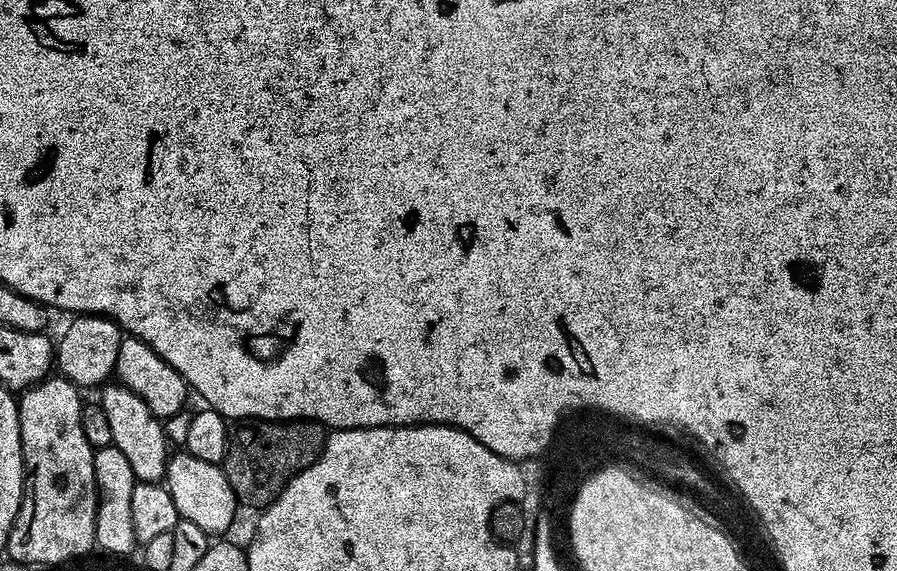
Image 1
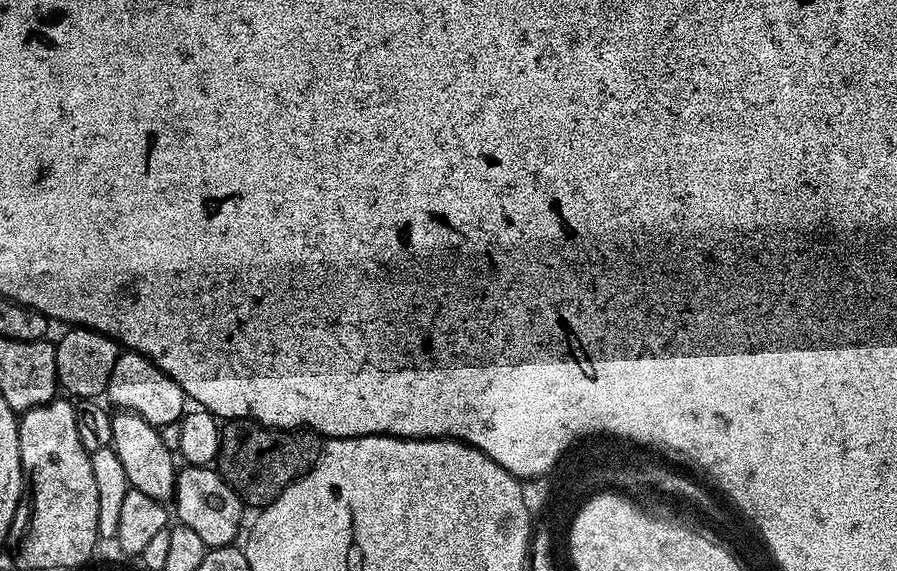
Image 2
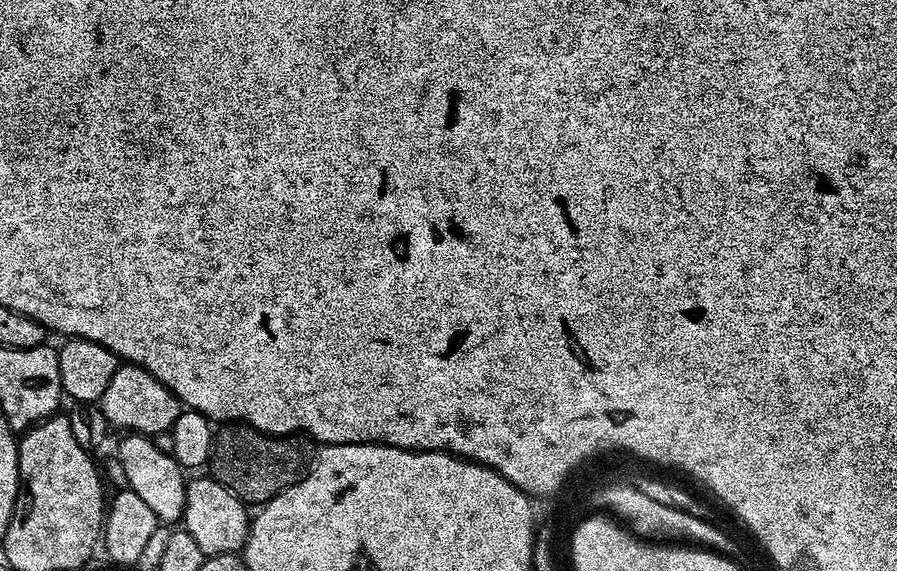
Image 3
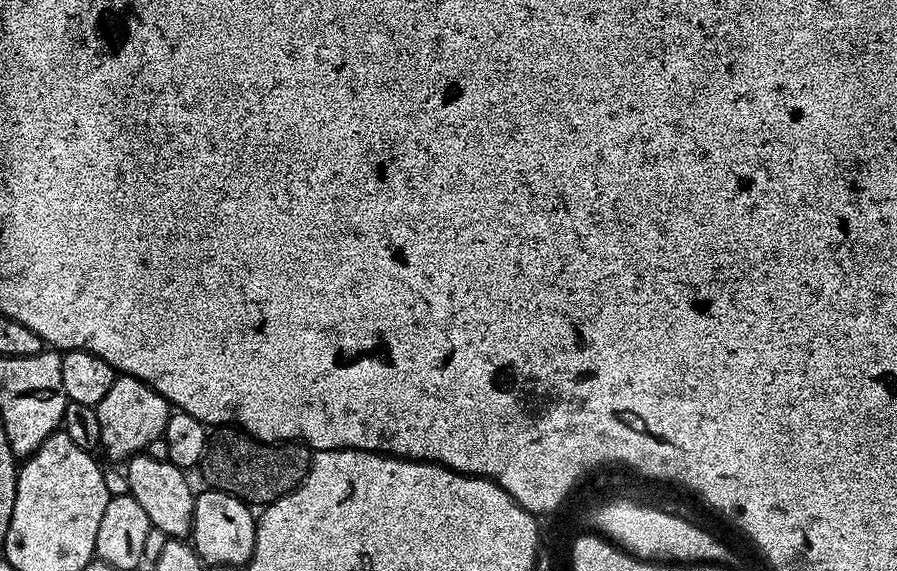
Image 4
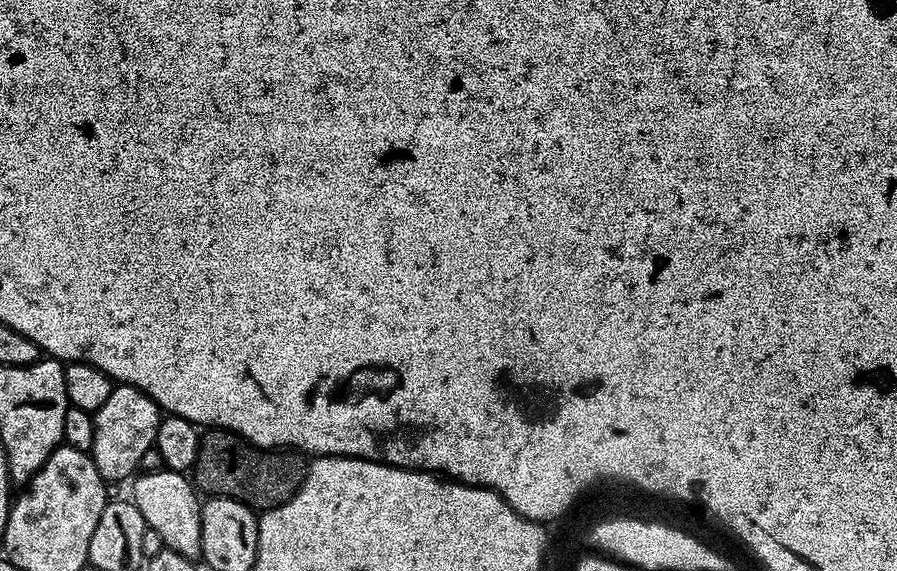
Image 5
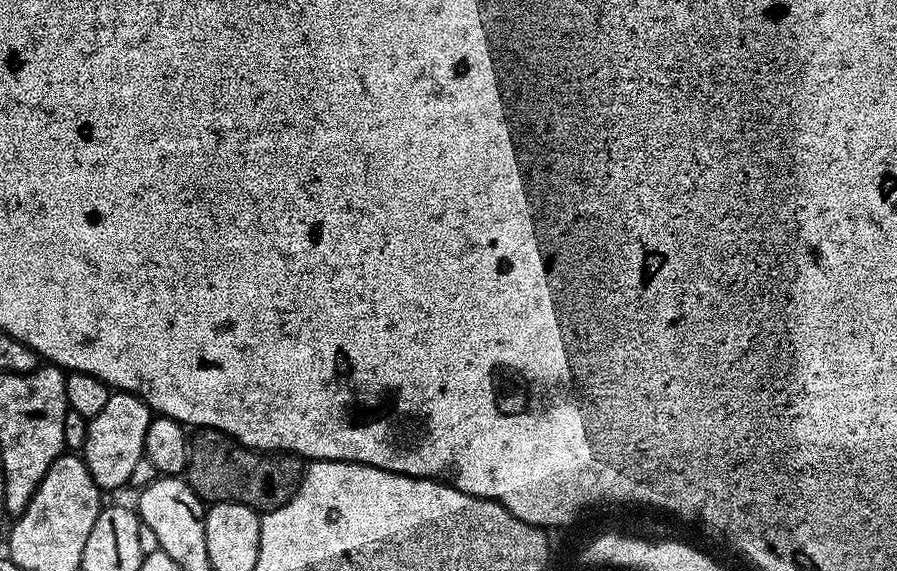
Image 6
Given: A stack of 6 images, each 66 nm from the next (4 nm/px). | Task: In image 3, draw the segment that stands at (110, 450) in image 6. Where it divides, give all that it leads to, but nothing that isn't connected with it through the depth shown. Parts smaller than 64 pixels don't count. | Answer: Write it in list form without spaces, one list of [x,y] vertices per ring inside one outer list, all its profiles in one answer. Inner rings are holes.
[[[127,362],[117,367],[98,405],[113,429],[125,428],[125,433],[150,437],[159,432],[171,432],[182,411],[180,399],[169,388],[162,386],[154,374]]]

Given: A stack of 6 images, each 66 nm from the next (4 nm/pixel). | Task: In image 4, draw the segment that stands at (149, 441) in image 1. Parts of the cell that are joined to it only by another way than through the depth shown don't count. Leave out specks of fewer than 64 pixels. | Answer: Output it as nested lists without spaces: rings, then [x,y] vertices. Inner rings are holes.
[[[137,454],[127,461],[127,491],[146,510],[153,528],[162,530],[170,538],[184,538],[192,531],[192,515],[196,505],[196,496],[188,485],[185,469],[174,466],[167,458],[150,458],[146,454]]]

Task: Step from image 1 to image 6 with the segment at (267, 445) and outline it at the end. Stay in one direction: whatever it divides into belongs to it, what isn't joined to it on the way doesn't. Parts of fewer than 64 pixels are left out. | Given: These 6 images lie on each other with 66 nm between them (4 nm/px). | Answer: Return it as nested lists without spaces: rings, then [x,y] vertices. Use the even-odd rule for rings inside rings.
[[[205,428],[195,434],[197,436],[193,435],[190,440],[186,479],[197,496],[209,505],[241,504],[252,508],[257,514],[272,512],[296,493],[301,480],[304,479],[305,461],[290,452],[258,452],[254,448],[237,444],[231,436],[224,432],[217,432],[214,428]]]

